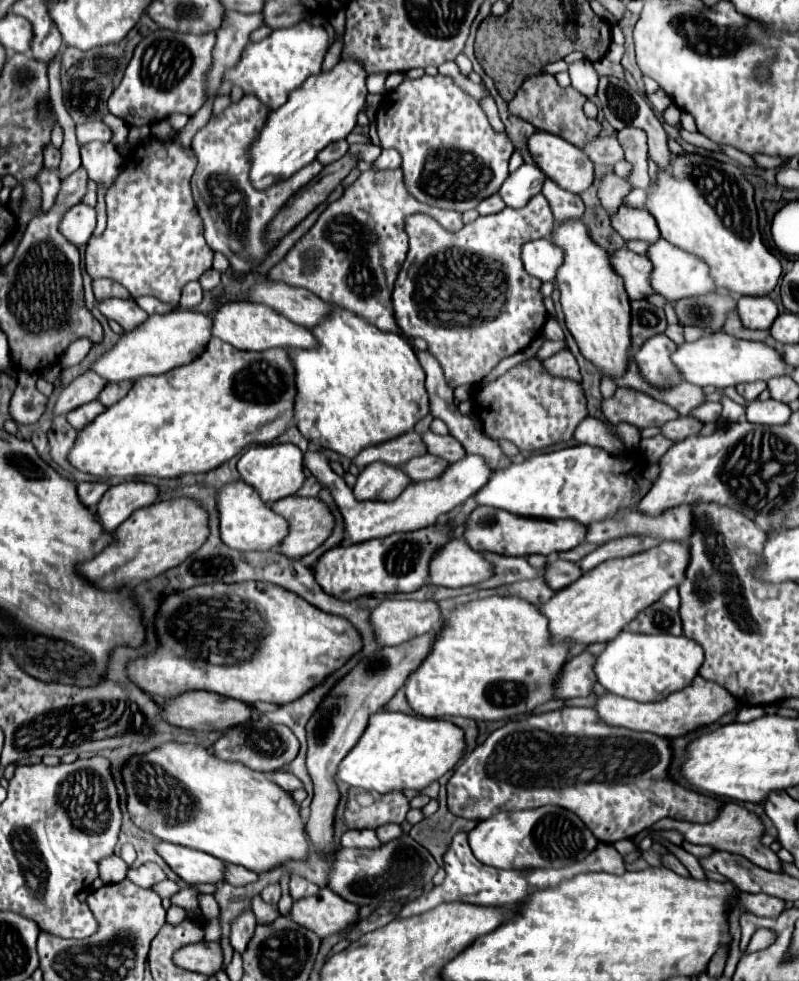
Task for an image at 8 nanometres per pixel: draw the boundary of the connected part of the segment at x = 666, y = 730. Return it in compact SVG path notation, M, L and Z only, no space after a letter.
M697 677L693 681L693 685L689 685L687 689L681 689L677 693L671 693L663 701L637 703L637 701L607 693L607 695L599 697L599 701L595 705L595 709L599 711L603 721L607 721L611 725L627 727L633 731L647 731L647 733L655 733L655 735L663 735L663 737L681 737L681 735L693 733L699 727L719 721L723 715L735 711L737 707L739 707L739 701L725 687L705 681L703 677Z

